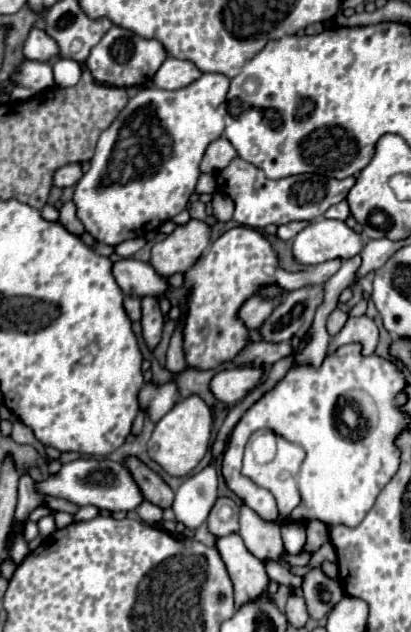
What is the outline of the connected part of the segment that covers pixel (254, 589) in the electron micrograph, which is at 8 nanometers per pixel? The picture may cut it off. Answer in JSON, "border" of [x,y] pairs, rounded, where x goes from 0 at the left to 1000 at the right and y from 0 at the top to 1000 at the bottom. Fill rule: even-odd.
{"border":[[[582,845],[538,848],[523,854],[523,867],[552,896],[557,915],[572,930],[572,959],[591,959],[601,946],[620,946],[630,934],[650,934],[655,915],[645,908],[640,889],[620,883],[596,864]]]}

